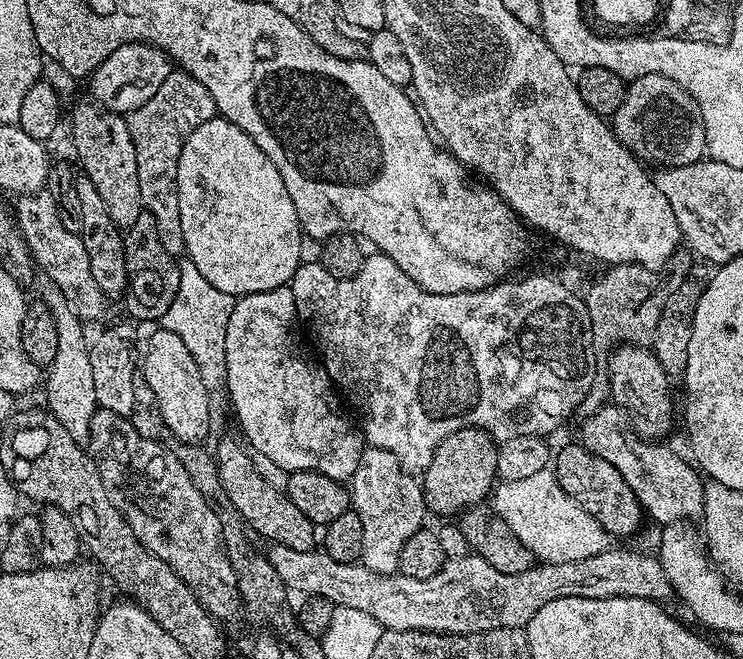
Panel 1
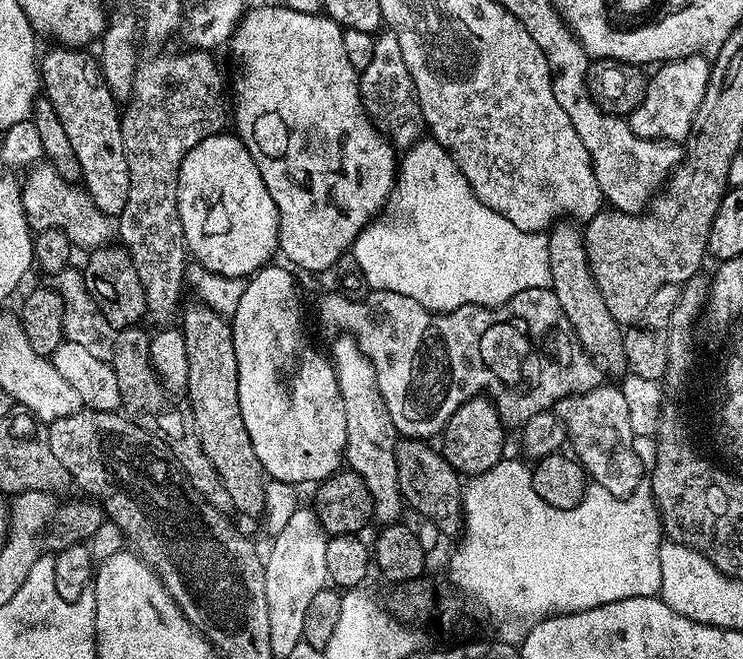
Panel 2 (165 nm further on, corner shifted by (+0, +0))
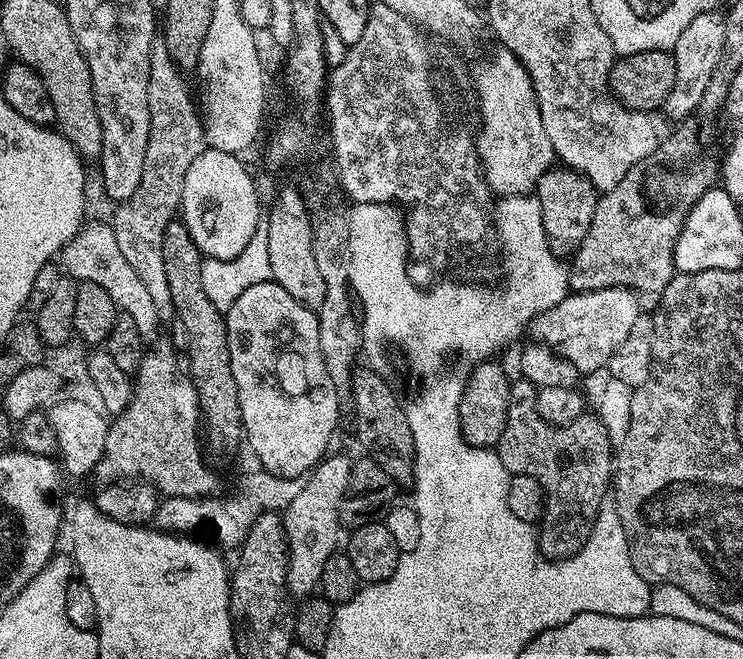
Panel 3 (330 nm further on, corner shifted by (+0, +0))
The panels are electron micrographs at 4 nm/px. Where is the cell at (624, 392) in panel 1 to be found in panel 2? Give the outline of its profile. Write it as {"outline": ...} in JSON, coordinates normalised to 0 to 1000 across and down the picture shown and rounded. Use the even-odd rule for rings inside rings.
{"outline":[[[754,338],[736,354],[742,440],[751,452],[751,464],[756,464],[762,483],[767,483],[767,495],[798,549],[808,554],[814,566],[838,566],[843,558],[840,504],[834,490],[821,476],[810,452],[810,440],[805,440],[799,428],[799,416],[794,410],[786,378],[785,351],[774,338]]]}

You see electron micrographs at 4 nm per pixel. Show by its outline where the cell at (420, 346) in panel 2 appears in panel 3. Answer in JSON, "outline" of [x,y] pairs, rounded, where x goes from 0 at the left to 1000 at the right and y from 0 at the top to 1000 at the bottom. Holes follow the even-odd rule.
{"outline":[[[812,437],[798,443],[770,443],[756,458],[716,484],[715,514],[767,549],[783,568],[802,564],[837,525],[853,489],[864,476],[863,451],[849,437]]]}

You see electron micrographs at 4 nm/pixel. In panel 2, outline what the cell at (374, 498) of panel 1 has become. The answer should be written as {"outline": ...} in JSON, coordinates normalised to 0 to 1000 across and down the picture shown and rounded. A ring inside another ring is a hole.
{"outline":[[[458,507],[447,522],[444,545],[452,564],[455,592],[460,598],[460,616],[466,616],[466,677],[463,698],[467,709],[483,719],[498,744],[503,762],[502,785],[513,797],[532,795],[540,788],[538,731],[536,728],[536,701],[533,700],[533,671],[536,657],[525,634],[525,622],[520,622],[520,610],[509,592],[509,574],[503,568],[503,555],[493,537],[487,537],[487,525],[475,510]]]}

